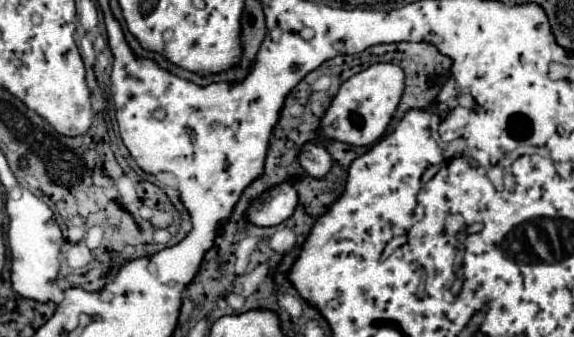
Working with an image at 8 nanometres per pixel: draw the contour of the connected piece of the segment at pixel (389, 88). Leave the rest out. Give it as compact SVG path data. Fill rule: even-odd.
M375 63L369 69L343 81L337 95L331 99L331 105L323 113L317 137L317 151L305 151L299 157L303 169L307 169L311 177L321 177L321 171L329 171L333 159L331 153L327 151L327 143L331 141L351 143L357 147L373 145L385 133L393 117L393 111L399 103L401 89L403 89L403 71L393 63Z

